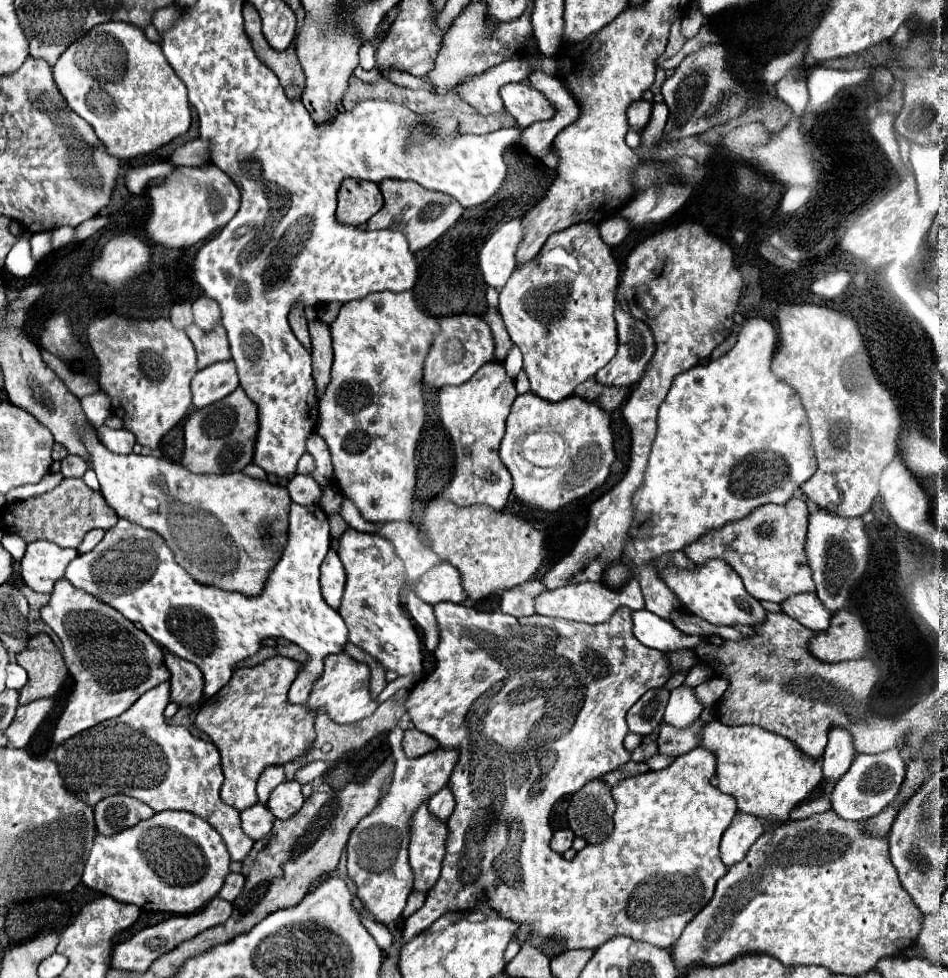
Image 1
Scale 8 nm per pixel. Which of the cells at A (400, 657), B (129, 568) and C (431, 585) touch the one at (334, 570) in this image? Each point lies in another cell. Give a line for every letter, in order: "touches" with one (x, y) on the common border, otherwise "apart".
A: touches (345, 578)
B: touches (320, 586)
C: apart

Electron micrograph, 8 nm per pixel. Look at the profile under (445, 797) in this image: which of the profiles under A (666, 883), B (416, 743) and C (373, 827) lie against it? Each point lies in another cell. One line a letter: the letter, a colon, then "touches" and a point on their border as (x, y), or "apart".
A: touches (454, 802)
B: apart
C: touches (438, 792)

